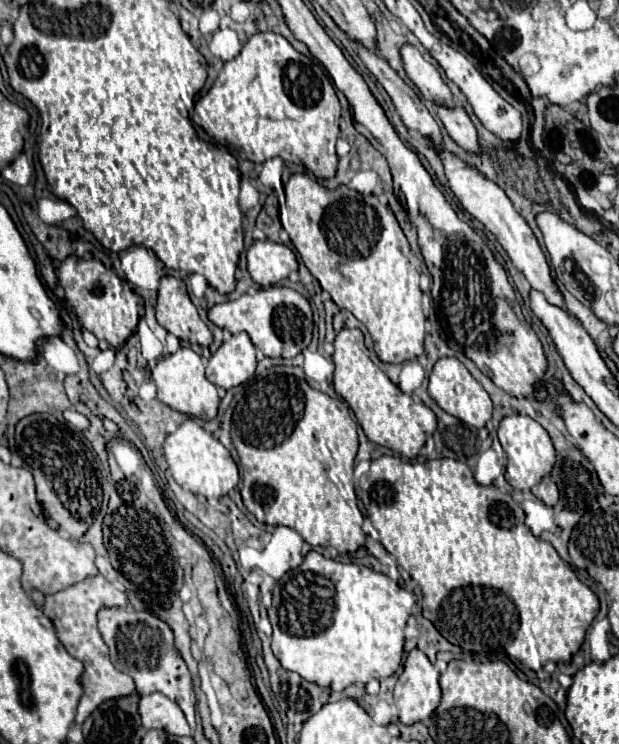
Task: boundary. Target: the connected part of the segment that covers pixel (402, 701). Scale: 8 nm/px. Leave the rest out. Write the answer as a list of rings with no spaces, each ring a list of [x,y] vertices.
[[[417,648],[411,650],[405,662],[405,670],[395,684],[395,706],[399,710],[399,720],[403,724],[415,724],[415,722],[427,720],[435,712],[435,708],[441,702],[441,688],[437,680],[439,680],[439,672],[433,668],[427,656]]]

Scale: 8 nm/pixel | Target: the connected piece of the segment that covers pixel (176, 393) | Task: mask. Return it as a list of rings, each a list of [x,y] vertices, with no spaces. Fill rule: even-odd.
[[[183,346],[175,354],[161,358],[157,366],[151,370],[151,376],[157,384],[157,398],[169,408],[205,422],[217,416],[217,408],[219,408],[217,388],[205,378],[205,366],[201,362],[201,356],[195,354],[189,346]]]

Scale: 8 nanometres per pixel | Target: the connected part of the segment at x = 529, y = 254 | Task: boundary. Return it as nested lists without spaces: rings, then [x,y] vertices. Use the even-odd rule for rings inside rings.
[[[441,148],[439,154],[441,154],[441,160],[445,164],[445,174],[449,178],[449,186],[453,190],[453,194],[459,198],[459,202],[463,204],[463,208],[473,218],[477,218],[499,240],[499,244],[505,248],[505,252],[509,254],[509,258],[517,266],[517,270],[527,278],[531,288],[535,288],[537,292],[543,292],[543,296],[547,296],[547,300],[551,300],[551,304],[559,304],[559,308],[565,308],[563,294],[559,292],[559,288],[557,288],[557,284],[555,284],[555,280],[551,276],[547,258],[545,258],[545,254],[543,254],[533,230],[515,212],[515,208],[509,202],[509,198],[505,196],[505,192],[497,184],[487,180],[483,174],[479,174],[475,168],[465,166],[457,156],[445,152],[445,148]]]

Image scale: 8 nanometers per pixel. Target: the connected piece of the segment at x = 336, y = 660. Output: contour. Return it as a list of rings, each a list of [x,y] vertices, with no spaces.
[[[311,550],[303,564],[287,572],[273,588],[273,614],[269,616],[273,624],[273,654],[285,670],[297,672],[305,680],[335,692],[341,692],[357,682],[367,684],[373,678],[387,678],[401,666],[405,642],[403,630],[415,602],[417,598],[413,592],[403,590],[385,574],[373,572],[371,568],[354,562],[342,563],[325,558]]]

